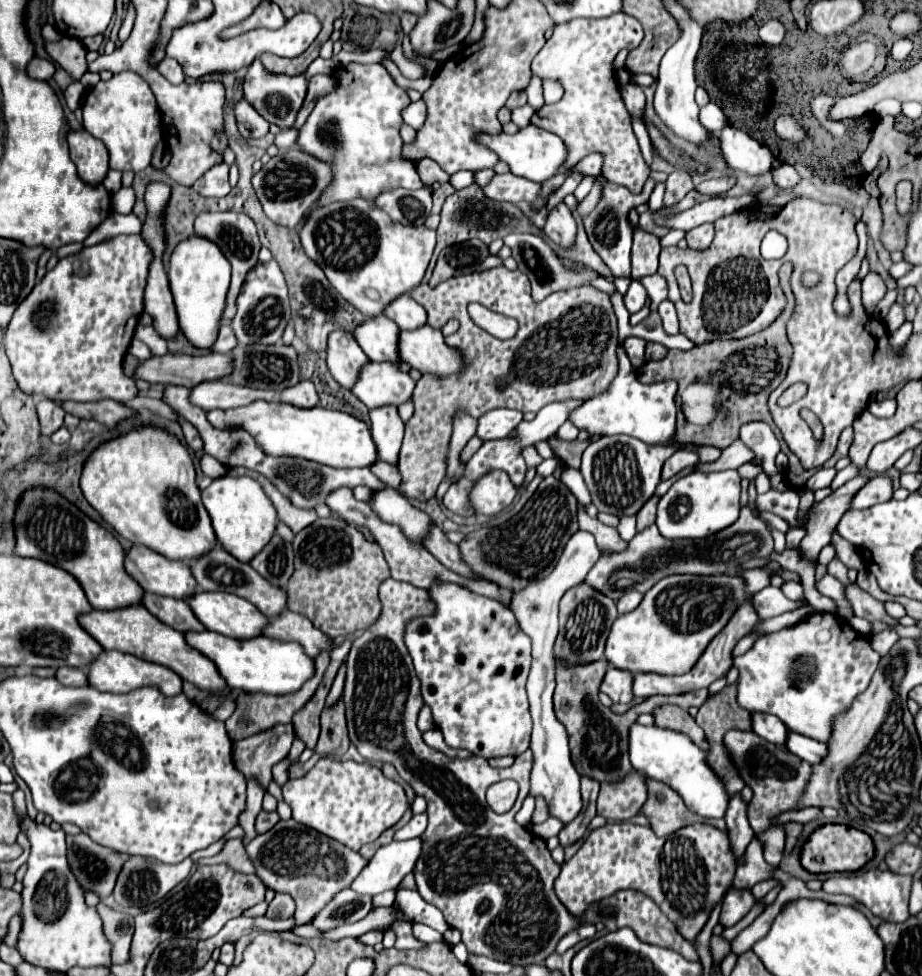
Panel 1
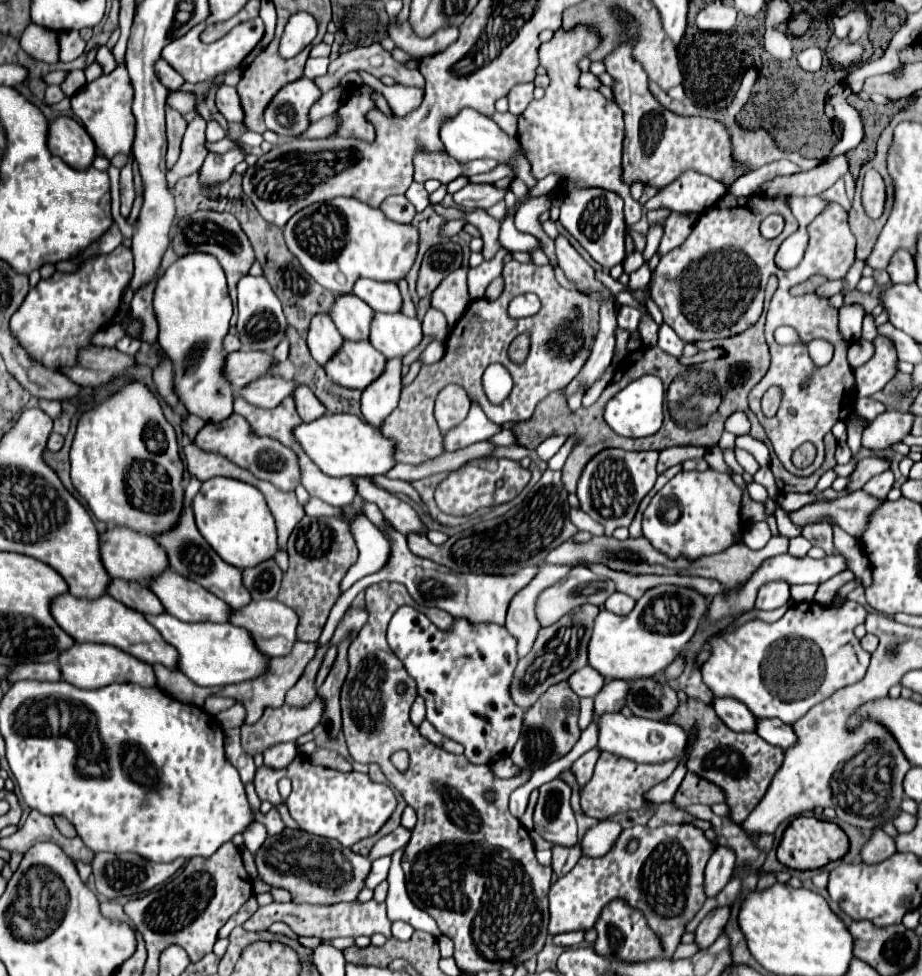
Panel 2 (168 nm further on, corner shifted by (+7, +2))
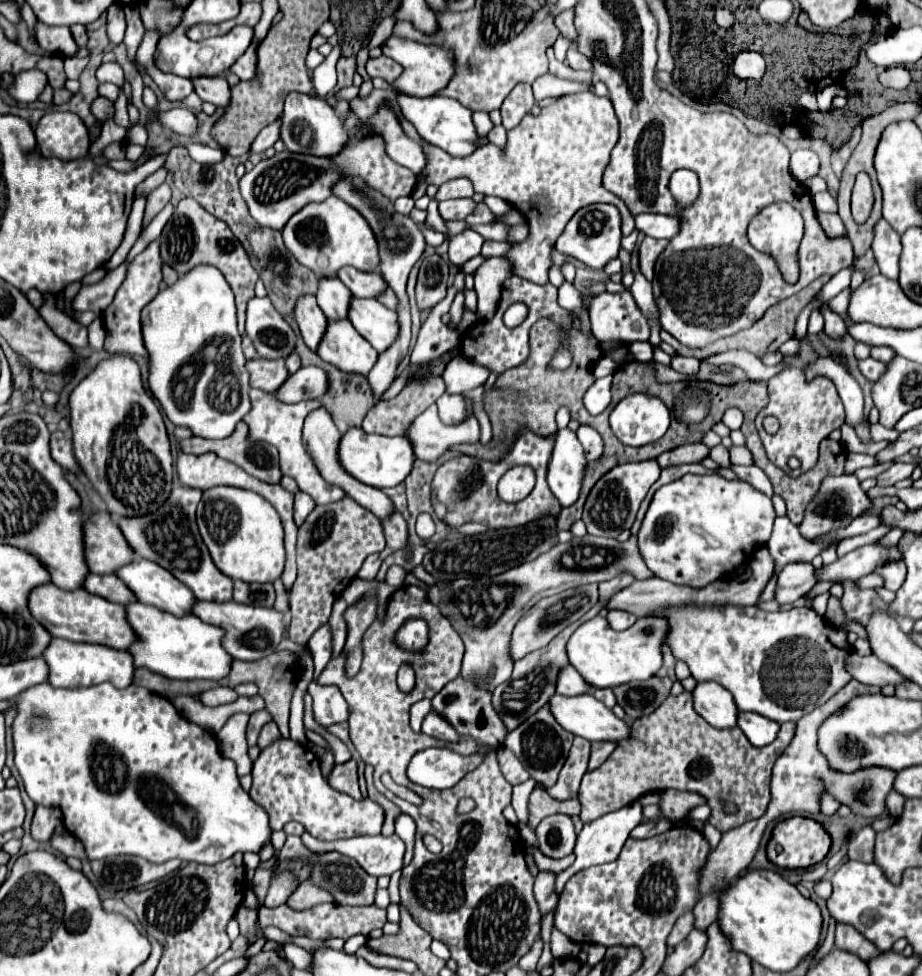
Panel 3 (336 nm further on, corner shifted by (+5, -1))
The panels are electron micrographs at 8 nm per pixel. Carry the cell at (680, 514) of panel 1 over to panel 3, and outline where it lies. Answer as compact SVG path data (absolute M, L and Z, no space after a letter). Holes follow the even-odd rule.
M689 473L653 495L639 529L639 551L657 577L703 587L747 563L751 553L771 537L775 517L771 499L749 483Z

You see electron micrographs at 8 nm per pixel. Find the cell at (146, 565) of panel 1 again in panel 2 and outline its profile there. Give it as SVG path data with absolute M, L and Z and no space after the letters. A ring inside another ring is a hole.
M123 526L109 528L103 532L103 536L99 536L99 554L107 574L111 578L121 578L121 580L147 582L149 578L161 574L169 566L167 554L163 554L163 548L153 538L149 538L147 534L137 534L135 530Z

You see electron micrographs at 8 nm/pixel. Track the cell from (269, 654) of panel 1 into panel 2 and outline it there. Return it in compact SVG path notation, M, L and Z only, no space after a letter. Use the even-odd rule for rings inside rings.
M145 614L145 620L153 624L163 640L171 644L177 654L177 670L183 672L189 680L193 680L199 686L223 686L223 684L235 684L245 682L247 678L255 678L255 674L263 672L263 666L267 666L269 658L263 658L251 646L251 636L247 630L233 626L229 622L181 622L171 614Z

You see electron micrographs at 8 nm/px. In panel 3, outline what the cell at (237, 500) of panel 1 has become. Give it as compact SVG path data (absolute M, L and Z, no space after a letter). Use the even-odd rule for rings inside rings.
M225 485L207 489L197 507L197 525L215 565L231 579L267 583L283 573L285 549L281 519L261 495Z

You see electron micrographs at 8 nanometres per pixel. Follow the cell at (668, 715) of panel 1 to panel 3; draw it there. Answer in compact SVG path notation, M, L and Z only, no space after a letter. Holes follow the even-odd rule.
M651 677L647 681L631 681L617 685L613 689L617 703L625 709L627 717L635 721L637 717L653 713L665 697L671 695L673 681L669 677Z

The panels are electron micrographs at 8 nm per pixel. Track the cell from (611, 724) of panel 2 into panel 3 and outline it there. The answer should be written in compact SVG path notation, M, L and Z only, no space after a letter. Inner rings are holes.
M585 693L585 695L577 695L577 697L563 697L563 695L553 695L549 699L549 705L551 705L551 713L555 715L557 723L567 729L569 733L573 735L579 735L587 741L613 741L613 743L619 743L619 741L625 741L631 733L631 723L625 721L625 719L619 719L615 717L615 713L601 705L601 701L597 701L591 693Z

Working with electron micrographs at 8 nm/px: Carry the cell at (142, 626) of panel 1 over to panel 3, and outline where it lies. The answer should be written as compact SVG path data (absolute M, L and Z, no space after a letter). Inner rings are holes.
M53 583L35 587L29 595L29 611L39 623L43 623L49 629L53 637L59 639L69 639L77 643L99 643L123 651L127 651L137 639L133 627L127 621L123 605L109 603L107 599L91 595L85 589L63 591Z

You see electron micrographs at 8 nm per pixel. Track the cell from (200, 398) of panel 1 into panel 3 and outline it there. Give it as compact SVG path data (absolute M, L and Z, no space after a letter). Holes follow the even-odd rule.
M301 367L285 379L285 385L273 393L281 403L299 403L301 399L317 399L327 389L327 375L319 367Z

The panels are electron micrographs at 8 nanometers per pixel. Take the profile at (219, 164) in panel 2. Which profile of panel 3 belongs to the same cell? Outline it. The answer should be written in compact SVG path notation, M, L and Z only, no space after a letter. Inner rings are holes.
M277 119L275 123L267 125L267 127L255 137L249 153L263 153L267 147L273 147L273 143L279 139L279 125L281 125L279 119Z

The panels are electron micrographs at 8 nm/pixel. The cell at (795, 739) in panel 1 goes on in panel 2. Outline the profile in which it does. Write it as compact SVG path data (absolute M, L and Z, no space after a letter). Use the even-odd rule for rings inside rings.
M757 718L755 720L755 732L775 746L781 746L783 750L791 744L795 744L795 732L789 724L779 722L779 718Z

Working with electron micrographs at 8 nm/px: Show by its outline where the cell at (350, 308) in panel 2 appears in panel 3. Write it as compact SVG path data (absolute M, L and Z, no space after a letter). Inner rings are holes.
M337 277L321 279L319 281L319 291L317 291L317 303L321 311L327 315L331 321L341 321L349 317L349 299L353 299L353 293L341 285Z

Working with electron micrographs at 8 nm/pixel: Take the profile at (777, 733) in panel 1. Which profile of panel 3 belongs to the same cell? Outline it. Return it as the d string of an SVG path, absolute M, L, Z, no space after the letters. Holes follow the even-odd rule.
M697 683L693 689L693 701L695 711L713 727L717 729L729 729L737 727L737 705L733 701L733 695L727 689L721 689L717 683Z

